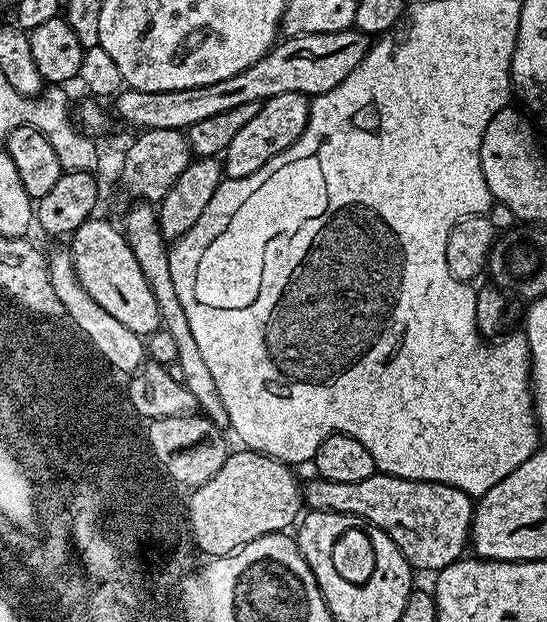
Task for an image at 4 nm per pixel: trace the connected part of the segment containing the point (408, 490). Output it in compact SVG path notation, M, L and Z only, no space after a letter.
M379 471L358 483L334 483L321 476L315 480L302 489L302 501L309 510L349 513L377 525L398 546L413 570L445 569L450 562L461 560L469 548L474 501L458 487L411 481Z

